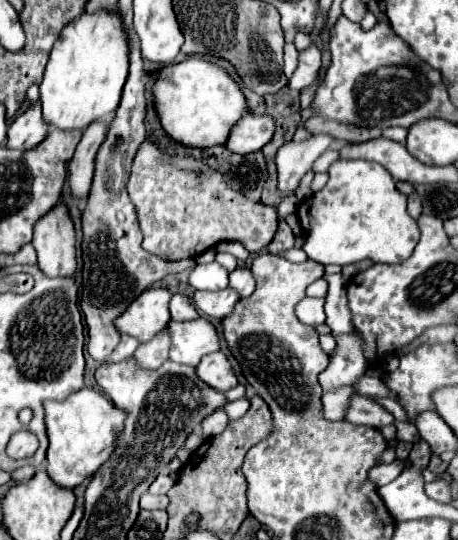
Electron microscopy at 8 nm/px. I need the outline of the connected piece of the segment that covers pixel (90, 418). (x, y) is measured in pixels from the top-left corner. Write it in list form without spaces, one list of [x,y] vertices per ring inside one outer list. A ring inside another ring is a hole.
[[[85,387],[65,401],[45,401],[45,423],[47,423],[47,435],[49,435],[49,449],[47,449],[47,473],[49,477],[61,485],[61,487],[77,487],[83,479],[91,477],[113,453],[117,435],[123,431],[127,413],[123,409],[117,409],[113,401],[103,397],[101,393]]]

